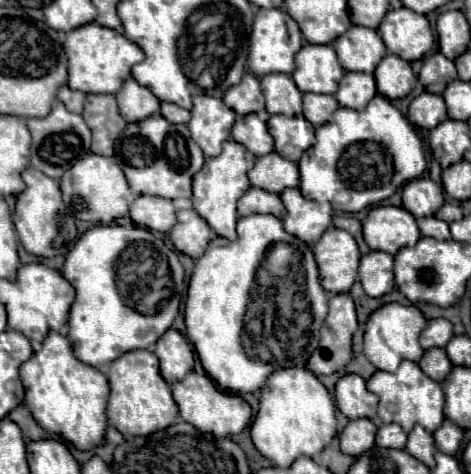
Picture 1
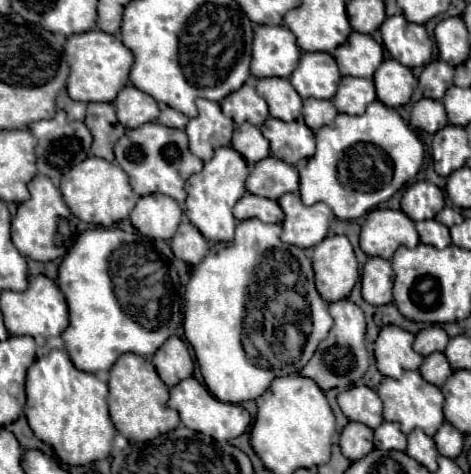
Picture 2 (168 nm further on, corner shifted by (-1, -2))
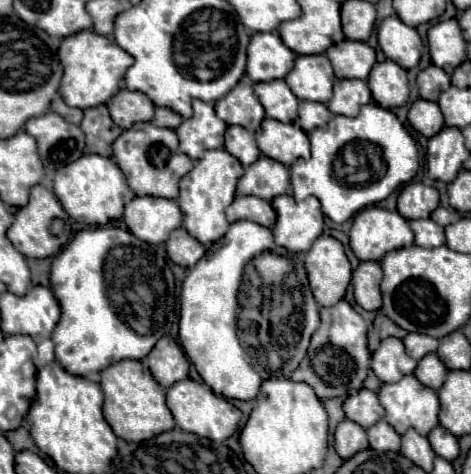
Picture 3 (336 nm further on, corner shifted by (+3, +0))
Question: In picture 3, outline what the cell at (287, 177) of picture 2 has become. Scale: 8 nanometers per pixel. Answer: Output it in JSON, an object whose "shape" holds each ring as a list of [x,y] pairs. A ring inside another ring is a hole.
{"shape":[[[261,156],[237,182],[237,196],[257,196],[271,202],[289,190],[289,170],[281,162]]]}

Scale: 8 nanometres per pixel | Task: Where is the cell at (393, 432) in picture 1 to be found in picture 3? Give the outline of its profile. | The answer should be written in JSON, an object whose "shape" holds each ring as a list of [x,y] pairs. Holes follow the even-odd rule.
{"shape":[[[385,420],[367,428],[367,436],[369,436],[371,448],[379,450],[379,452],[387,452],[387,450],[397,452],[401,446],[401,436]]]}

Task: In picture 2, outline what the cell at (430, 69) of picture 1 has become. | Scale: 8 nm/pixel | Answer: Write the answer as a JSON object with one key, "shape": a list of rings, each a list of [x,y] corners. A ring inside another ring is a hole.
{"shape":[[[435,60],[427,64],[419,76],[419,86],[423,88],[427,98],[441,100],[443,94],[453,86],[455,68],[445,64],[443,60]]]}

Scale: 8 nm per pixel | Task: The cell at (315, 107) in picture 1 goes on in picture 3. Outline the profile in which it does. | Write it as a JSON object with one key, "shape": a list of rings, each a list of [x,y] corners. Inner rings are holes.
{"shape":[[[309,100],[299,102],[299,122],[305,132],[311,132],[315,128],[325,126],[325,122],[329,122],[329,118],[331,118],[331,112],[327,110],[325,104],[309,102]]]}

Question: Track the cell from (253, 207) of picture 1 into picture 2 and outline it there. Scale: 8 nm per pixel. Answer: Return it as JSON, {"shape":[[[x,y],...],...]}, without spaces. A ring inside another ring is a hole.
{"shape":[[[245,194],[233,208],[233,216],[237,220],[249,220],[249,218],[259,218],[261,222],[273,222],[279,224],[283,222],[283,210],[277,204],[277,200],[269,200],[263,196],[255,194]]]}

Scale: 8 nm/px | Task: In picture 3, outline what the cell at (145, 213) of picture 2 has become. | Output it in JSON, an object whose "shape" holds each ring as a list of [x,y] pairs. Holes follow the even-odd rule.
{"shape":[[[133,198],[125,206],[123,220],[135,238],[149,244],[163,244],[171,230],[181,226],[181,210],[175,200],[167,198]]]}

